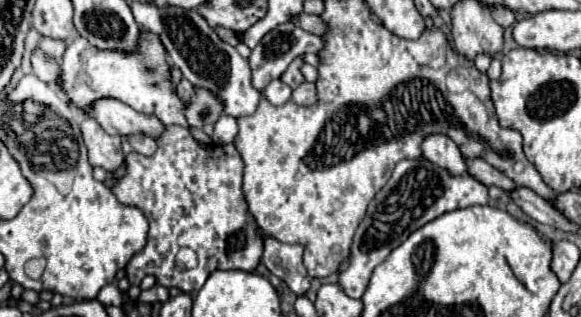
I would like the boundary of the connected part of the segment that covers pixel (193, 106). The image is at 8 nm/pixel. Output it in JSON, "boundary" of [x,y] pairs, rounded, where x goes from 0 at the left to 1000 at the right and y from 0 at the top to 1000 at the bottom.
{"boundary":[[[336,281],[336,306],[318,344],[318,363],[329,401],[346,401],[349,388],[370,388],[380,356],[384,356],[384,338],[377,338],[377,319],[370,312],[370,300],[356,300],[356,287],[343,287],[343,281]]]}

